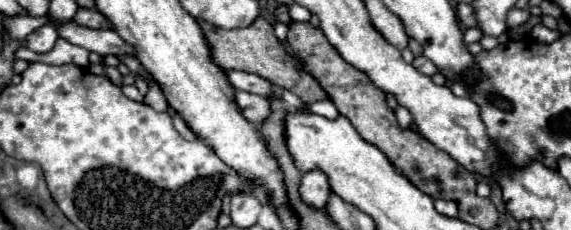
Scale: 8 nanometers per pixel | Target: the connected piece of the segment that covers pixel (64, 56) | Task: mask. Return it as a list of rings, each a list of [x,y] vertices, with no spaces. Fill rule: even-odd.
[[[58,38],[56,46],[46,54],[36,54],[28,48],[20,48],[16,58],[24,58],[28,62],[44,62],[44,64],[74,64],[80,68],[88,68],[88,52],[82,46],[74,46],[68,40]]]

